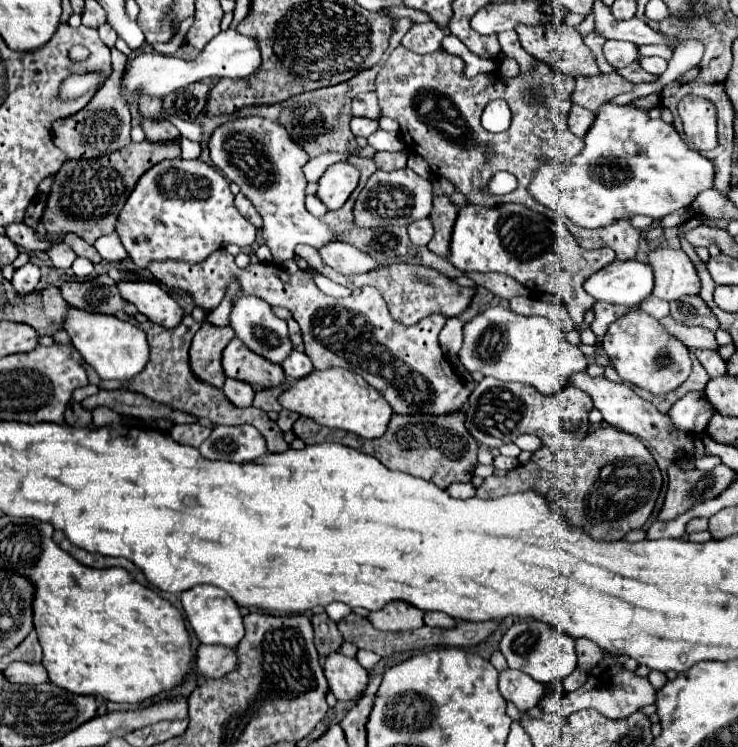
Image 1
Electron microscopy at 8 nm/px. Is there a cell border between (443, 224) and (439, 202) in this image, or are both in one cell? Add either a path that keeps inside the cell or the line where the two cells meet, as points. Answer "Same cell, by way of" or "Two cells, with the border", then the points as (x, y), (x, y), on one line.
Same cell, by way of (435, 214)

